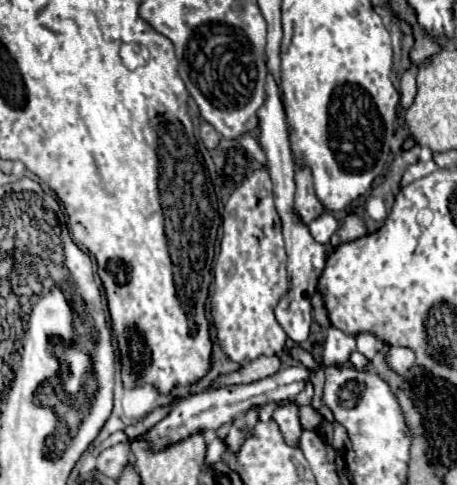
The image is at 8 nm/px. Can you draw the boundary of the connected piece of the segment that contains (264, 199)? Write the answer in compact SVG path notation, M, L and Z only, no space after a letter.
M265 167L257 169L249 179L245 179L229 197L225 213L221 213L223 235L220 240L220 253L215 260L212 274L215 295L211 297L213 321L217 327L217 337L231 361L241 365L257 359L259 355L279 355L285 347L287 333L275 319L275 305L287 295L287 255L281 233L281 219L273 205L273 183Z

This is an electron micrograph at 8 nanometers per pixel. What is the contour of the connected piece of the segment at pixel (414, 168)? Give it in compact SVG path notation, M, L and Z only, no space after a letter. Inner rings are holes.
M419 161L417 165L411 165L411 167L405 171L405 175L403 175L403 179L401 179L401 185L409 185L411 181L421 179L421 177L433 173L435 169L437 169L437 165L435 165L433 161L429 161L429 163L421 163L421 161Z

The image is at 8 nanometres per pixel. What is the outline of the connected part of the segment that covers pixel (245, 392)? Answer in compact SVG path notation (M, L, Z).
M297 365L297 367L281 369L281 371L277 371L271 377L263 377L263 379L253 381L253 383L247 383L247 385L225 385L225 387L215 389L215 391L193 395L193 397L189 397L185 401L179 401L167 413L167 417L163 417L159 423L155 423L151 429L147 429L137 439L143 441L143 437L147 437L147 441L151 441L151 445L155 445L155 449L163 449L163 445L173 445L175 441L183 441L183 437L189 437L191 433L215 431L221 425L225 425L231 419L235 419L239 413L245 413L249 407L267 405L271 401L291 399L299 391L303 391L303 387L305 387L307 381L309 381L309 371L303 365Z

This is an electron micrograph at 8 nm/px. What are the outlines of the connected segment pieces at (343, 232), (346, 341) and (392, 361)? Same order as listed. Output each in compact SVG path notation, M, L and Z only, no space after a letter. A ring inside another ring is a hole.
M349 213L349 215L345 215L343 225L337 229L337 233L331 237L331 247L337 247L337 245L353 241L353 239L359 239L365 233L367 233L367 229L365 229L363 219L355 213Z
M331 325L327 329L327 341L325 341L325 349L323 349L323 367L347 363L351 351L355 349L355 337L347 335L341 329L335 329Z
M391 347L387 353L387 363L391 365L391 369L395 369L399 375L403 375L403 373L407 373L407 369L413 367L415 353L411 353L411 349Z

